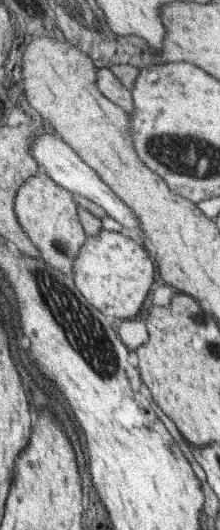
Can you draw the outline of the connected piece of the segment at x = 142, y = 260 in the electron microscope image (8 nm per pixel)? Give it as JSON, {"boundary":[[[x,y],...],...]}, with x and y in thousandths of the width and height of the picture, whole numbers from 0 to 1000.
{"boundary":[[[459,432],[450,443],[395,445],[341,494],[345,540],[405,572],[468,594],[614,602],[705,530],[705,500],[686,485],[614,458],[614,451],[550,438]]]}

